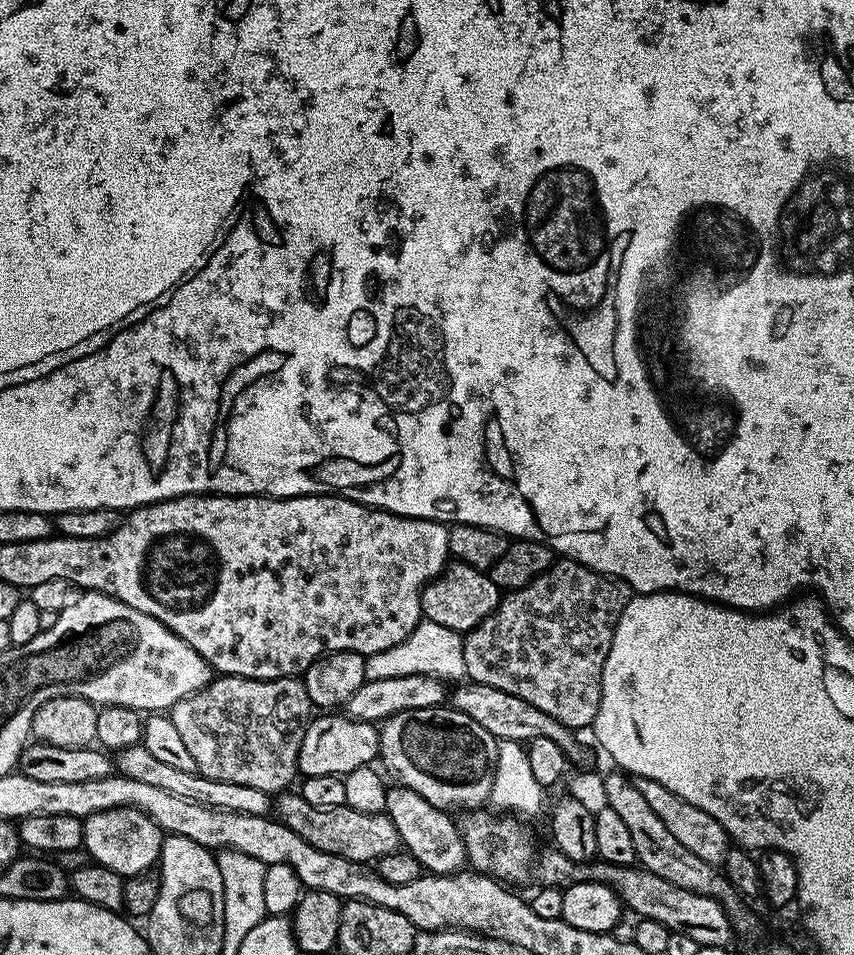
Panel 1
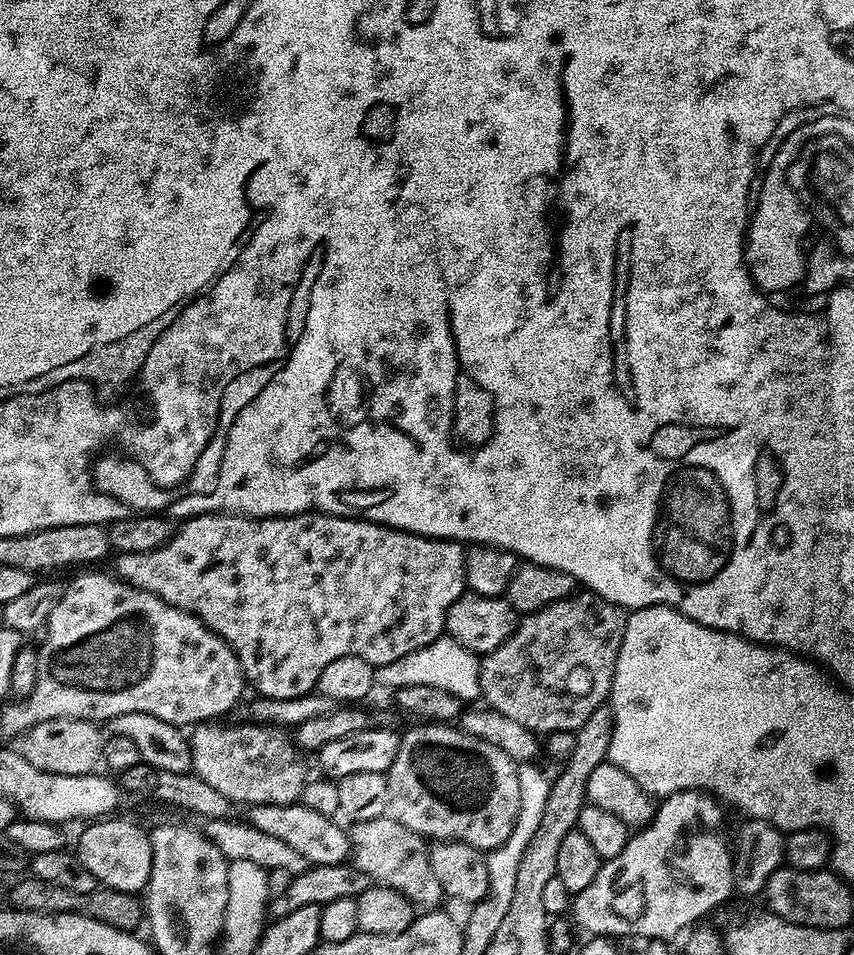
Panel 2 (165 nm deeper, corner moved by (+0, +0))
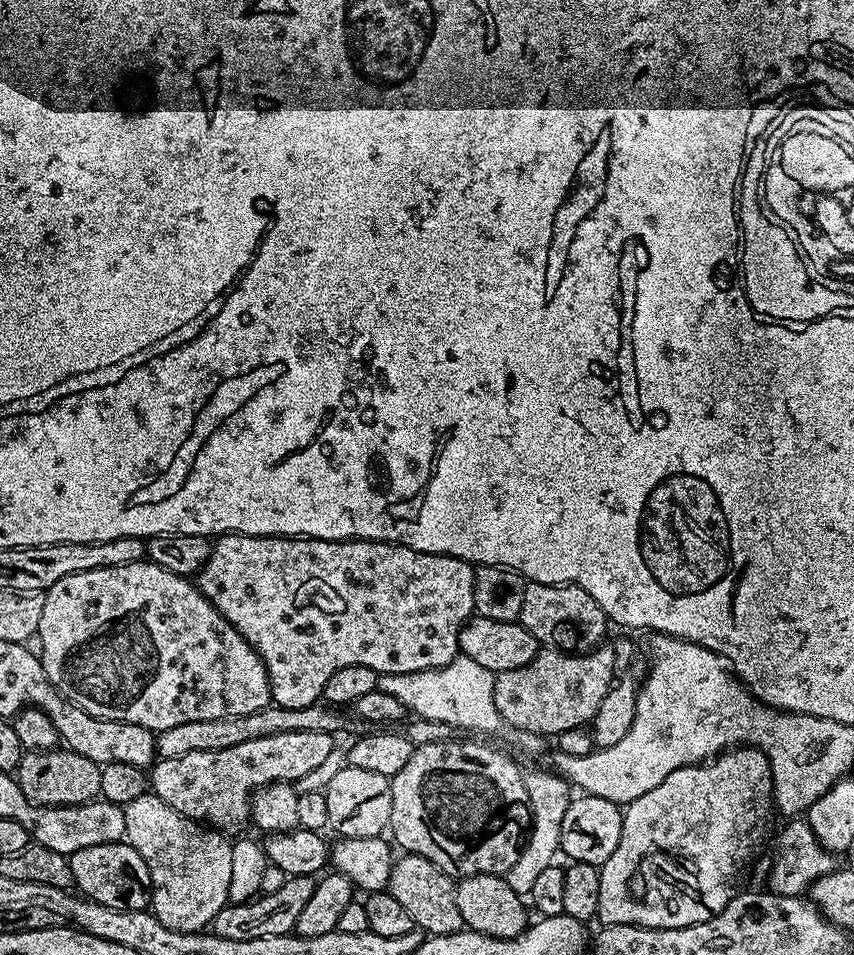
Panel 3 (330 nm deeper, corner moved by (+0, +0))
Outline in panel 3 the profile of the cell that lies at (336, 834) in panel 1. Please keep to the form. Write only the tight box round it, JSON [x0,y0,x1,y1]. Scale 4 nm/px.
[386,852,464,936]

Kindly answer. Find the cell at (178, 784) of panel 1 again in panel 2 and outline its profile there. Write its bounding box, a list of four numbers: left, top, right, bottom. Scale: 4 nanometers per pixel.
[247,802,352,866]

